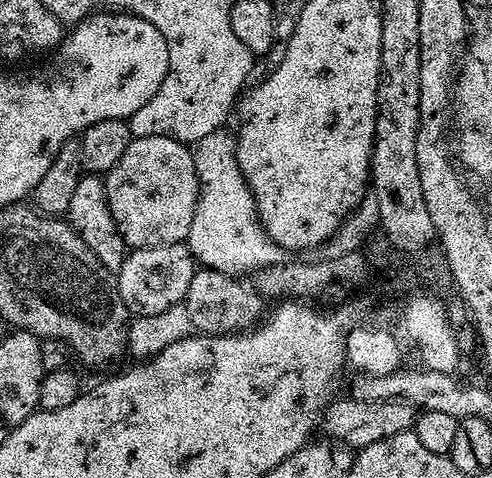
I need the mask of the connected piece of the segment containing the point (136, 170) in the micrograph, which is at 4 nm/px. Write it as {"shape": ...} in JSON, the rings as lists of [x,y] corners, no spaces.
{"shape":[[[161,135],[133,139],[126,153],[122,153],[122,158],[103,176],[103,181],[110,213],[114,217],[114,225],[118,225],[118,233],[122,233],[125,248],[165,246],[187,240],[199,193],[198,173],[195,172],[189,144]]]}

